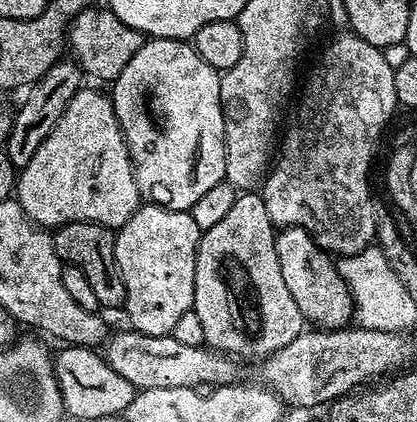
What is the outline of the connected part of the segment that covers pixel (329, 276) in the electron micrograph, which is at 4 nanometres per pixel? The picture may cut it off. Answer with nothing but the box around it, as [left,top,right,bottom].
[274,228,354,330]

